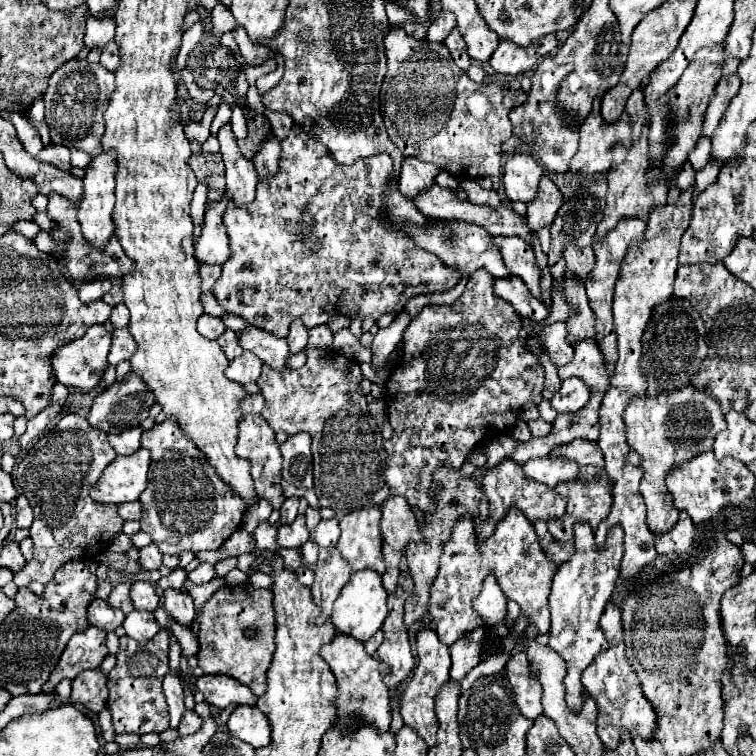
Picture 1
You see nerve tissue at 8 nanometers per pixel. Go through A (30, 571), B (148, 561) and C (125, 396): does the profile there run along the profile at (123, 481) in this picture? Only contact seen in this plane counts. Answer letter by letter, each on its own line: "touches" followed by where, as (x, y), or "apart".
A: touches (96, 500)
B: apart
C: apart

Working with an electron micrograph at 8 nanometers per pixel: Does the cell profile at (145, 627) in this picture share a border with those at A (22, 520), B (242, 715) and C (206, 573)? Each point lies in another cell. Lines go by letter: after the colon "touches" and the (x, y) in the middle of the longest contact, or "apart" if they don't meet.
A: apart
B: apart
C: apart

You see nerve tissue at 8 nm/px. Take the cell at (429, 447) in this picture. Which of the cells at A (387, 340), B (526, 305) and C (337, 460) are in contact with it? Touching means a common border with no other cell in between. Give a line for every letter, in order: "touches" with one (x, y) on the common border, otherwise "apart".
A: touches (406, 328)
B: touches (505, 300)
C: touches (385, 460)

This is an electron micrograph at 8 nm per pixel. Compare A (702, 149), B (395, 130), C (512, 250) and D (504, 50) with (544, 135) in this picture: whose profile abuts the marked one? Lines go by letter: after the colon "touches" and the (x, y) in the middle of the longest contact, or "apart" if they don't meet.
A: apart
B: touches (512, 110)
C: apart
D: touches (540, 60)

